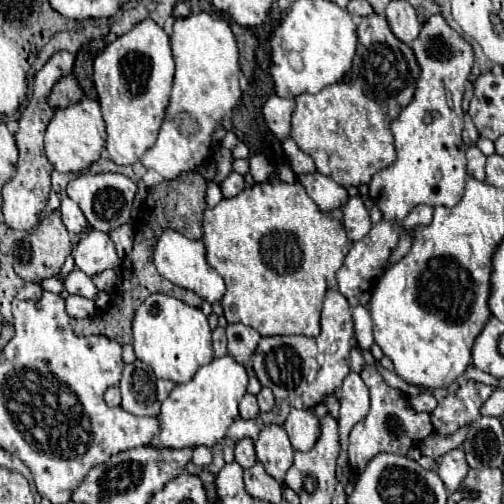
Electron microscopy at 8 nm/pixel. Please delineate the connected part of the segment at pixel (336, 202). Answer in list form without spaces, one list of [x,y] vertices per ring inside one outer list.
[[[309,173],[309,175],[297,175],[297,181],[305,187],[307,195],[323,207],[323,211],[333,211],[335,207],[343,207],[347,201],[347,191],[335,183],[333,179],[327,179],[321,173]]]

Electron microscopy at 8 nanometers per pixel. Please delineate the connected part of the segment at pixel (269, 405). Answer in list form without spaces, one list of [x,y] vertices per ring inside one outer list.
[[[263,387],[263,389],[261,389],[261,393],[257,395],[257,401],[259,401],[261,411],[271,411],[271,409],[273,409],[273,405],[275,405],[273,393],[271,393],[267,387]]]

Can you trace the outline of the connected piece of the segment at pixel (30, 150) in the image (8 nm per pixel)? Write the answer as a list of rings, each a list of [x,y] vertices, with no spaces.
[[[57,51],[45,65],[41,71],[35,73],[33,79],[33,95],[25,107],[25,111],[19,117],[19,127],[15,133],[15,141],[17,141],[17,149],[19,149],[19,161],[17,161],[17,173],[3,185],[1,191],[1,209],[3,209],[3,217],[5,223],[11,229],[19,229],[19,231],[29,231],[35,227],[35,223],[39,221],[39,215],[47,203],[49,197],[49,189],[51,189],[51,163],[45,157],[43,151],[43,135],[47,129],[49,119],[53,117],[53,109],[49,107],[49,117],[47,117],[47,95],[51,91],[51,87],[55,85],[55,79],[63,77],[67,71],[71,71],[73,67],[73,53],[69,51]]]

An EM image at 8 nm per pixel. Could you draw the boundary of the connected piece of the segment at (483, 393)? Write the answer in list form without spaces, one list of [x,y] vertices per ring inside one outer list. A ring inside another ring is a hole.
[[[467,381],[460,385],[455,393],[449,393],[431,413],[433,433],[449,437],[461,427],[477,421],[479,409],[489,399],[491,391],[493,387],[477,381]]]

